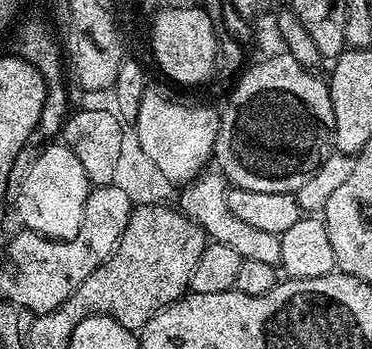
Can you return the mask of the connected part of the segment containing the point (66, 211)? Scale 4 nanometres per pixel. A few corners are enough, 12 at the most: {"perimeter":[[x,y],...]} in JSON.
{"perimeter":[[64,142],[28,165],[21,213],[48,240],[79,234],[91,191]]}

